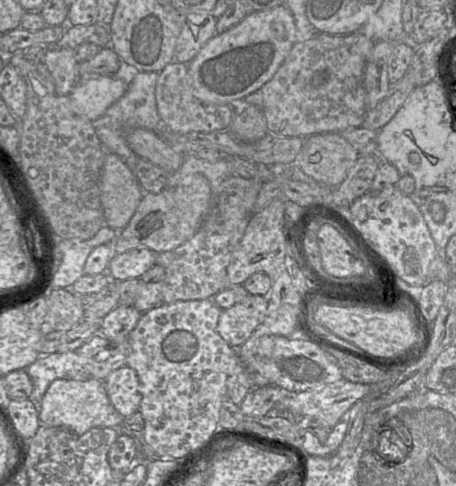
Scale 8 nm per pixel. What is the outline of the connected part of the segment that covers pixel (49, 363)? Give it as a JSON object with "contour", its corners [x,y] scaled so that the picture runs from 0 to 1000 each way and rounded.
{"contour":[[[167,722],[123,724],[103,728],[99,733],[90,733],[57,757],[57,765],[64,772],[72,790],[72,802],[64,821],[75,829],[83,829],[83,850],[86,850],[86,829],[90,827],[90,821],[99,811],[103,798],[118,782],[123,780],[193,782],[202,778],[200,767],[193,763],[193,759],[178,749],[178,739]]]}

